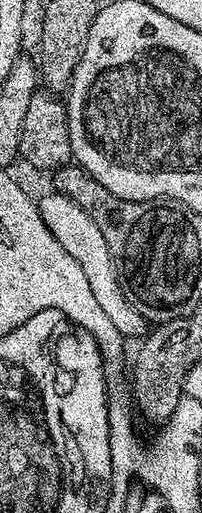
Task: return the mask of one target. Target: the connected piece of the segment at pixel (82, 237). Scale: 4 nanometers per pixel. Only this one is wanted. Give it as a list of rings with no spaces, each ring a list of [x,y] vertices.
[[[62,192],[51,193],[39,195],[38,198],[40,215],[46,228],[50,228],[50,232],[62,244],[62,248],[66,248],[66,252],[70,252],[70,256],[74,256],[74,260],[78,260],[79,266],[82,267],[82,273],[86,276],[86,281],[90,283],[90,290],[94,292],[94,298],[101,305],[102,312],[106,312],[110,324],[114,324],[114,328],[118,328],[118,332],[125,339],[143,339],[149,333],[150,323],[142,316],[142,312],[138,312],[138,308],[134,308],[126,300],[126,296],[122,292],[122,284],[116,278],[110,247],[107,246],[98,224],[94,224],[92,217],[82,208],[78,208],[78,204],[74,204],[74,200],[70,200],[70,196],[66,196]]]

